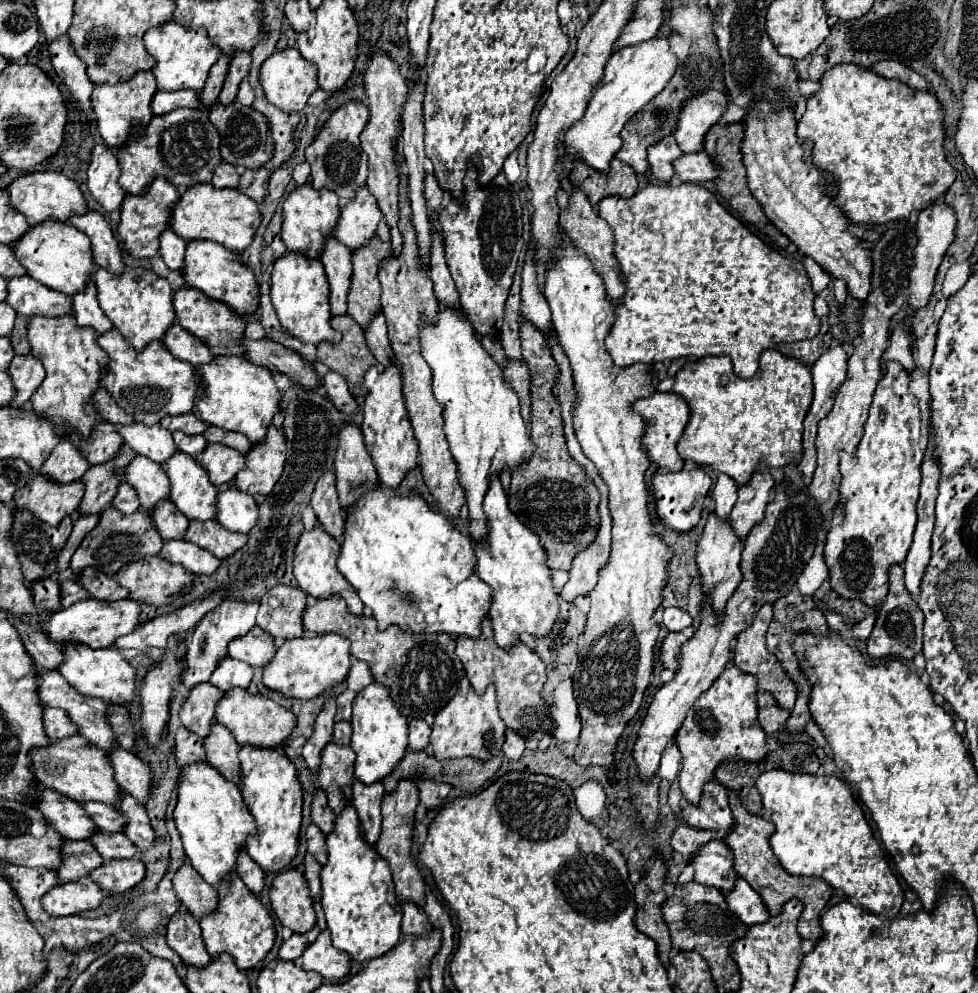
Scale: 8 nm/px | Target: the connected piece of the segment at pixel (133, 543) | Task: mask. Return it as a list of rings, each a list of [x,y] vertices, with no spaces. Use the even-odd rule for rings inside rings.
[[[123,483],[119,487],[119,493],[113,499],[113,507],[101,513],[99,525],[83,539],[83,543],[75,551],[75,555],[71,559],[71,571],[77,571],[75,575],[81,575],[79,571],[83,571],[87,567],[93,567],[101,573],[105,571],[109,575],[115,575],[121,569],[121,565],[125,567],[129,563],[141,561],[143,557],[159,555],[159,551],[163,547],[163,539],[157,533],[151,515],[143,513],[143,511],[137,511],[137,509],[139,509],[139,499],[137,499],[135,489],[129,483]],[[125,513],[129,513],[129,515],[125,515]]]

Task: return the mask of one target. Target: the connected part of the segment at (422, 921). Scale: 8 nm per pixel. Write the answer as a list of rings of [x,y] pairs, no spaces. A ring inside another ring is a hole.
[[[411,901],[403,903],[403,923],[401,923],[401,931],[403,935],[427,935],[433,929],[433,925],[429,923],[425,911],[421,907],[417,907]]]

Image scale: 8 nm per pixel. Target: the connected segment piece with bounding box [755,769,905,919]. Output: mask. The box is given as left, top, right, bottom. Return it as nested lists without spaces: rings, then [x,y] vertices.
[[[773,769],[763,773],[755,783],[767,817],[775,823],[777,833],[771,837],[771,849],[779,857],[781,865],[791,875],[809,875],[809,877],[823,877],[829,885],[835,889],[841,889],[847,897],[853,897],[859,901],[863,909],[867,909],[873,915],[883,915],[887,919],[895,919],[901,911],[901,905],[905,901],[903,889],[889,869],[889,861],[885,857],[885,851],[881,849],[879,841],[875,839],[863,809],[853,799],[851,789],[847,783],[843,783],[837,777],[815,777],[807,773],[787,773],[781,769]]]

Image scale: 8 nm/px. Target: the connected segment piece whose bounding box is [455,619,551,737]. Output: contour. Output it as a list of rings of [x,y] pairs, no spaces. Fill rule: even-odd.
[[[489,619],[483,621],[481,629],[483,629],[483,633],[477,639],[457,637],[457,649],[455,649],[459,659],[463,661],[463,667],[467,671],[473,691],[483,695],[485,687],[489,683],[495,683],[497,701],[499,701],[499,717],[505,721],[505,725],[509,729],[523,733],[523,737],[531,737],[537,731],[549,733],[551,717],[545,707],[545,699],[541,697],[541,689],[547,681],[545,663],[541,661],[541,657],[537,657],[537,653],[533,653],[523,643],[515,645],[515,649],[511,649],[511,653],[503,653],[503,649],[499,649],[499,645],[495,645],[493,627],[491,627]],[[543,711],[547,711],[547,713],[543,713]]]

